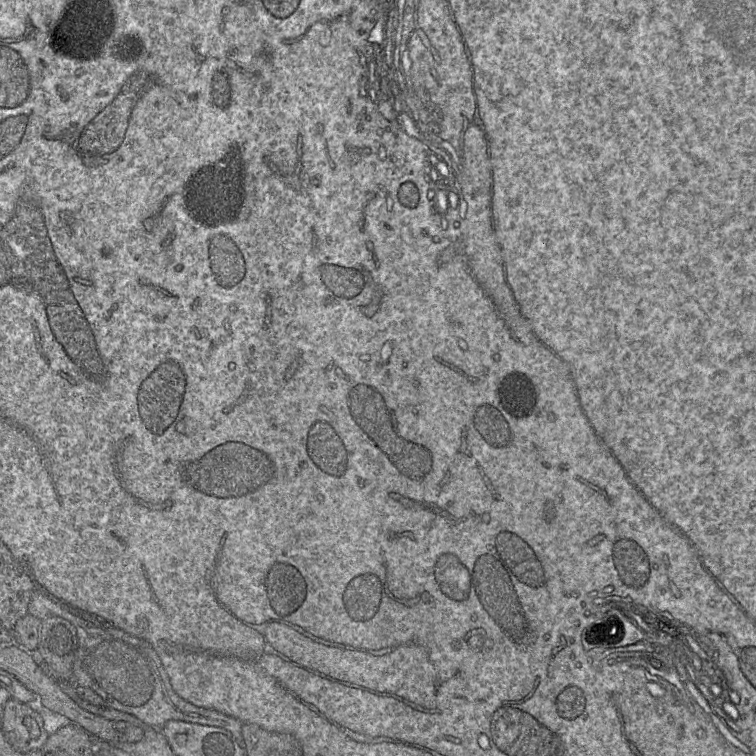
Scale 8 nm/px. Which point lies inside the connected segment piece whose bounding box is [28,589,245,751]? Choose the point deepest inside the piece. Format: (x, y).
(126, 671)

